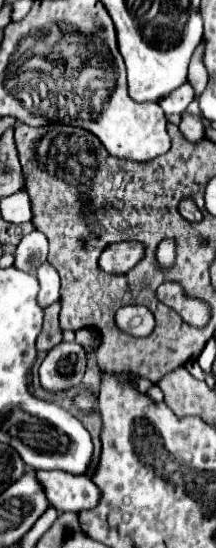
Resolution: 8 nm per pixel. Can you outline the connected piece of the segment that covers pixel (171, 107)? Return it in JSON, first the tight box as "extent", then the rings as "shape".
{"extent":[158,83,192,115],"shape":[[[184,83],[182,87],[178,87],[178,91],[172,91],[170,95],[166,95],[166,99],[160,99],[158,103],[164,109],[164,113],[170,115],[170,113],[184,113],[190,101],[192,101],[192,85]]]}

